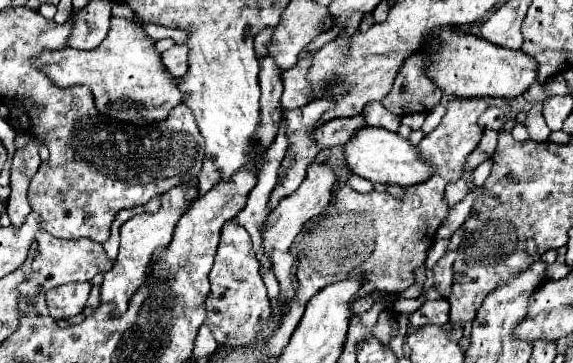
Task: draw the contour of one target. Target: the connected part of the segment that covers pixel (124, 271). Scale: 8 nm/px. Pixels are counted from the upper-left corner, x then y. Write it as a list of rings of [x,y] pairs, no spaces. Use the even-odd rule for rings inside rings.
[[[191,180],[185,186],[175,186],[171,188],[167,194],[161,196],[161,206],[157,212],[143,212],[133,216],[131,220],[127,220],[121,226],[121,248],[119,248],[119,256],[113,264],[113,268],[105,274],[105,280],[101,284],[101,302],[115,302],[115,314],[127,310],[127,302],[131,300],[131,294],[135,294],[135,290],[147,280],[147,276],[151,274],[151,262],[157,250],[163,250],[171,244],[171,234],[175,230],[175,224],[179,222],[179,218],[191,208],[191,200],[185,200],[185,194],[197,188],[197,180]]]

